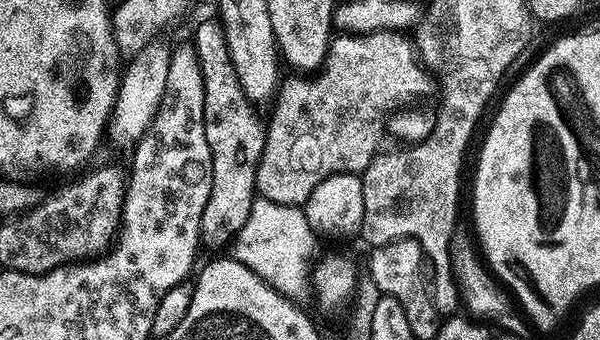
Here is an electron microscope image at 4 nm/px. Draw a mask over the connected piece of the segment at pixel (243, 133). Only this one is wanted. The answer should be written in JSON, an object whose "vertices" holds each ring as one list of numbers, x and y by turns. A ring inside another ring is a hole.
{"vertices":[[220,22,199,24,191,45,197,50,203,73,203,121,207,145,211,145,211,197,207,197,201,218,201,243,228,248,251,213,266,124,257,116,254,100,241,88]]}

